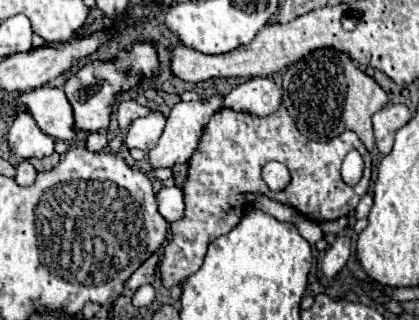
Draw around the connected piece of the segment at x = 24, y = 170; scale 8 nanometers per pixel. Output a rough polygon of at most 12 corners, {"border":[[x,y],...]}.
{"border":[[22,160],[16,168],[16,182],[30,186],[38,170]]}

